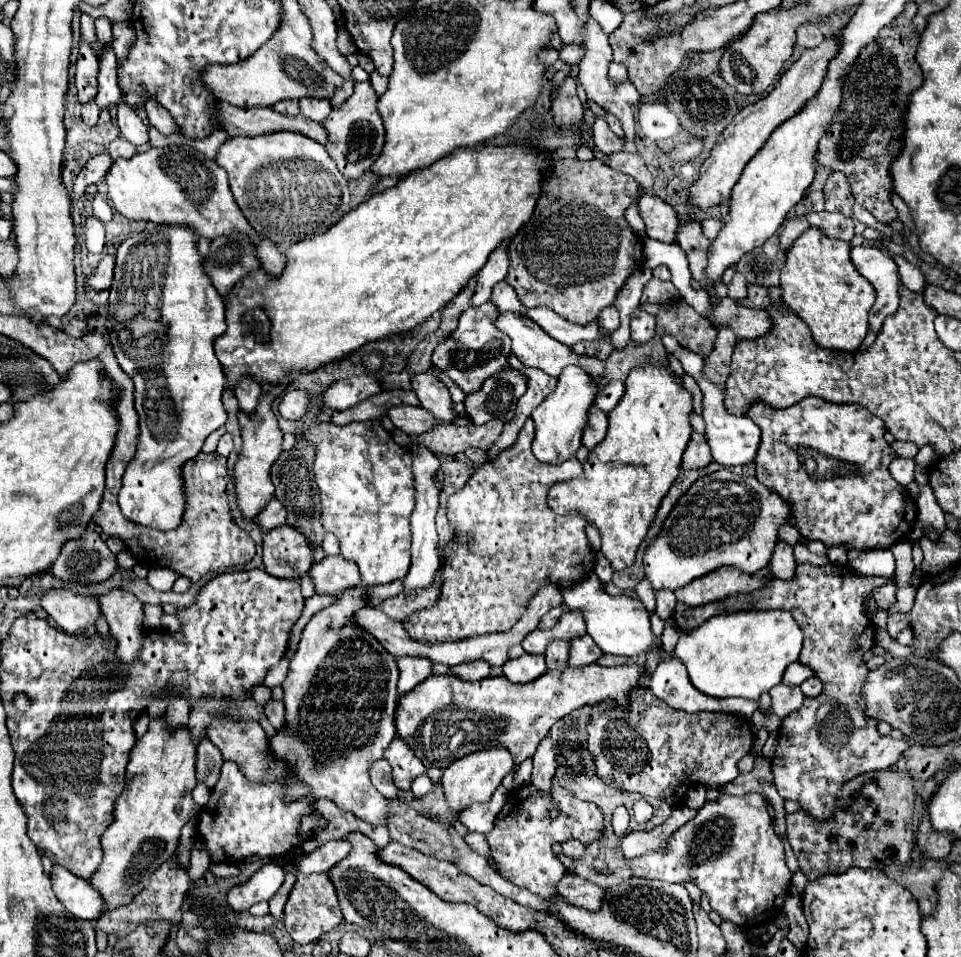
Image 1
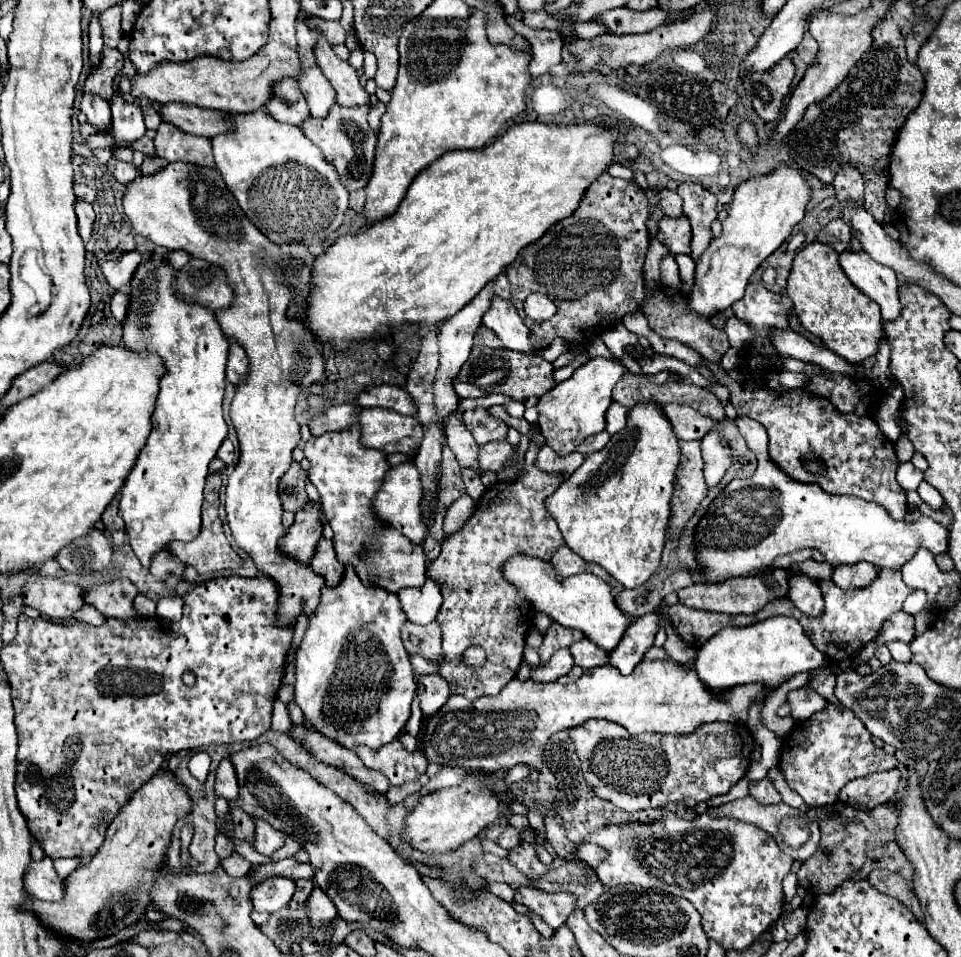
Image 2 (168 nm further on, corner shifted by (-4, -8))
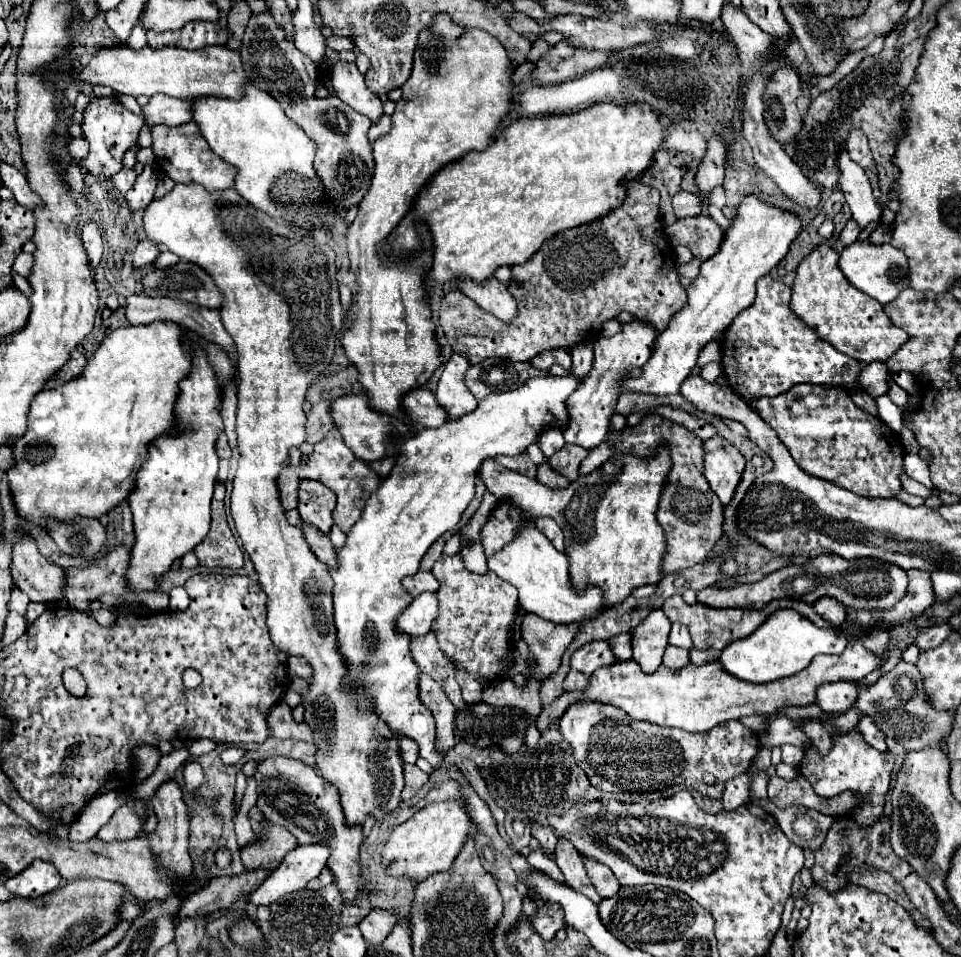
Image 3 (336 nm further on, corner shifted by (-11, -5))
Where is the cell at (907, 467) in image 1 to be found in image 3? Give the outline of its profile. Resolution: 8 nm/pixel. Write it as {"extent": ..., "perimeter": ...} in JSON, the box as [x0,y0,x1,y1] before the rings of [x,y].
{"extent":[905,455,933,489],"perimeter":[[[905,455],[905,473],[911,479],[915,479],[915,481],[923,483],[925,487],[933,489],[933,483],[929,479],[929,465],[919,455]]]}

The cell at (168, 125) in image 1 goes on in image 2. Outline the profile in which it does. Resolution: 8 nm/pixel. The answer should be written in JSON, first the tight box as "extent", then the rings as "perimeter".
{"extent":[154,122,214,168],"perimeter":[[[162,122],[156,132],[158,132],[154,138],[156,154],[166,158],[168,162],[182,160],[182,162],[192,162],[210,168],[214,166],[210,138],[186,134],[174,128],[174,124],[166,124],[166,122]]]}

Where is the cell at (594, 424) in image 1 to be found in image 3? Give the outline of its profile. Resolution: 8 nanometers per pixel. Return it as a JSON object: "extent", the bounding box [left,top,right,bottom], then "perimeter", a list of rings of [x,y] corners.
{"extent":[549,445,589,481],"perimeter":[[[565,445],[561,451],[557,451],[553,457],[549,457],[549,465],[553,471],[565,475],[569,481],[573,481],[575,477],[579,477],[579,465],[581,461],[587,457],[589,451],[575,447],[575,445]]]}

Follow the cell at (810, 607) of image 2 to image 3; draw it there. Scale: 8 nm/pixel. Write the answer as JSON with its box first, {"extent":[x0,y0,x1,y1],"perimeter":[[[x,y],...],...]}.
{"extent":[813,597,845,627],"perimeter":[[[821,597],[819,601],[813,603],[813,609],[817,611],[819,617],[823,617],[825,621],[829,621],[835,627],[841,627],[845,621],[845,607],[831,597]]]}

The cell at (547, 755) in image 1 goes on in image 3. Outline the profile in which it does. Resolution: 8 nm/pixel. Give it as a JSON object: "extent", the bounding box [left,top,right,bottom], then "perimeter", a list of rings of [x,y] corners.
{"extent":[583,859,621,899],"perimeter":[[[583,859],[583,863],[585,863],[585,869],[587,869],[597,893],[603,899],[613,897],[621,889],[619,881],[615,879],[615,875],[613,875],[613,871],[609,867],[605,867],[605,865],[597,863],[597,861],[587,861],[587,859]]]}

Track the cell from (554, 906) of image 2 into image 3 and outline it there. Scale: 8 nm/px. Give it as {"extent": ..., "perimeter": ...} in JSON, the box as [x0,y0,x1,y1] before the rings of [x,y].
{"extent":[531,905,565,941],"perimeter":[[[543,905],[533,917],[531,917],[531,925],[533,929],[545,939],[545,941],[551,941],[555,937],[555,933],[565,927],[563,923],[563,911],[557,907],[557,905]]]}

